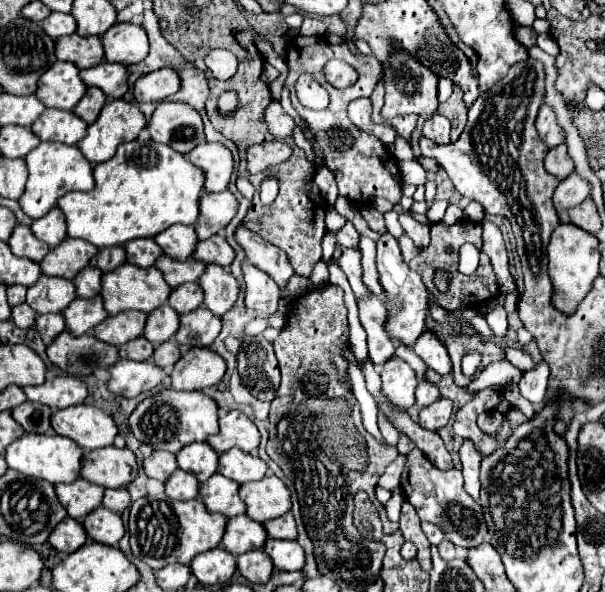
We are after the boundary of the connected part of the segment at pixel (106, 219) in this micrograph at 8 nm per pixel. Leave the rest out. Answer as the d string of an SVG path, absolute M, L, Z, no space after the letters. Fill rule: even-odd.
M137 139L129 143L121 143L113 159L97 165L93 175L95 175L93 191L87 191L87 193L69 191L57 201L57 205L65 213L69 237L85 239L99 249L125 245L127 241L137 237L155 237L175 223L193 225L199 217L199 197L205 185L205 173L203 169L193 165L185 155L173 151L169 145L155 143L155 141L141 143Z

